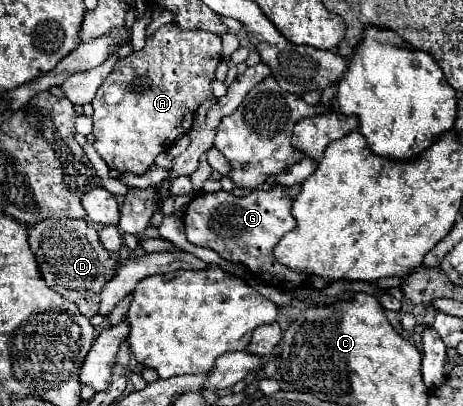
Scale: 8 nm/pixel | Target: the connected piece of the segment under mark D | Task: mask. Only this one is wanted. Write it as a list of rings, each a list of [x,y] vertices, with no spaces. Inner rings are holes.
[[[51,219],[39,221],[39,225],[25,225],[27,241],[37,259],[39,271],[45,283],[57,293],[61,293],[67,301],[77,305],[85,317],[93,317],[99,313],[99,293],[103,285],[115,275],[119,267],[119,253],[107,253],[99,241],[99,233],[85,219]]]

